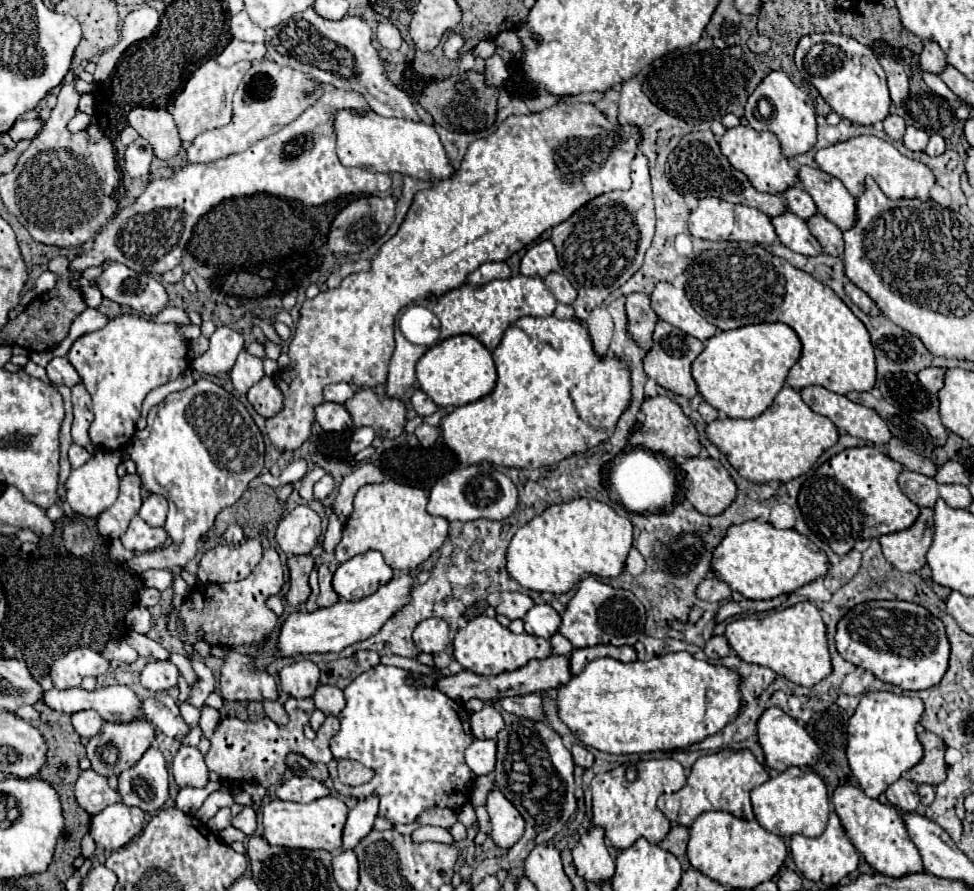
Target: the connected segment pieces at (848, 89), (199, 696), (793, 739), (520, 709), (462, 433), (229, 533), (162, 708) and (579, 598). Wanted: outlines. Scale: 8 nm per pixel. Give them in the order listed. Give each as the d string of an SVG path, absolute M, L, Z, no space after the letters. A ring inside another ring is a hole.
M832 32L804 36L796 48L796 66L840 118L860 126L870 126L882 122L890 114L892 100L886 74L874 52L854 38Z
M192 660L192 666L196 672L196 682L190 686L190 694L186 702L194 708L202 708L206 698L216 690L216 680L214 680L214 674L204 666L204 662Z
M780 708L766 710L758 722L758 738L764 748L766 764L778 772L790 768L790 766L814 766L822 758L820 746L812 740L812 736L796 724L796 720L788 718Z
M528 694L528 696L516 696L516 698L502 698L498 700L500 708L506 712L512 712L516 716L524 716L530 720L544 720L544 704L540 694Z
M534 316L518 318L514 324L508 326L508 330L504 332L502 342L492 352L492 356L494 356L496 370L498 370L498 380L496 380L496 388L492 390L492 394L480 398L474 404L458 406L452 414L448 414L446 418L442 418L444 442L466 464L480 464L480 462L486 460L490 464L510 466L510 468L542 468L542 466L554 466L554 464L558 464L564 458L570 458L574 454L584 454L588 448L594 448L594 446L606 442L612 436L612 432L616 430L616 424L618 424L620 416L624 414L624 410L630 406L630 400L632 400L632 382L630 382L630 366L628 366L628 362L622 360L622 358L616 358L616 356L600 356L600 354L596 354L594 352L594 346L592 346L592 338L590 338L586 326L580 320L558 320L554 316L548 316L548 318L534 318Z
M236 522L236 524L230 524L228 530L224 532L224 538L228 544L240 544L244 542L244 532L242 532L242 526Z
M152 692L148 698L144 698L142 712L146 720L150 720L160 732L174 740L180 740L190 730L180 716L174 698L166 692Z
M588 576L580 582L578 592L568 602L566 612L562 614L560 632L574 644L574 648L586 648L596 644L612 644L612 646L634 646L638 638L644 634L646 610L644 604L628 590L612 588L610 584L598 582Z

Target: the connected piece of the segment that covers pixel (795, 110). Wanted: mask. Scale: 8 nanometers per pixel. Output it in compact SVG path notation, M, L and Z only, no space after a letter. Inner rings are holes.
M770 72L762 80L762 84L752 92L752 96L748 98L748 104L746 104L746 120L750 122L750 126L754 130L774 132L778 136L778 140L780 140L782 154L786 158L794 158L794 156L806 154L810 148L816 146L816 114L814 114L814 102L784 72ZM760 98L770 100L770 104L774 106L774 112L772 112L772 116L768 120L756 116L756 104L758 104Z

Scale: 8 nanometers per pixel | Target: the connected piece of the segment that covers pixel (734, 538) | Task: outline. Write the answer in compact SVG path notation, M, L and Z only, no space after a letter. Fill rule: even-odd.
M748 520L728 528L728 534L714 550L712 568L720 580L744 598L768 600L780 594L792 594L804 584L824 578L830 570L830 562L826 552L820 552L816 544L796 530L778 530L770 522Z

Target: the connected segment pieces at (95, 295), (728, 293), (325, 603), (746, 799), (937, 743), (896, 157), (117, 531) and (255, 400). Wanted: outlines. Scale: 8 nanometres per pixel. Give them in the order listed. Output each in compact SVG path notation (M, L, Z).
M88 286L88 288L84 290L84 300L86 300L86 304L88 304L90 308L98 308L100 302L102 302L102 294L100 294L100 290L96 290L94 286Z
M740 244L728 250L708 250L694 258L694 262L686 268L686 294L692 302L694 310L718 326L720 330L734 330L746 324L762 324L762 322L784 322L788 324L802 342L802 356L792 366L786 384L802 390L808 386L824 386L836 394L848 392L870 392L876 382L876 360L874 348L870 342L870 334L860 318L834 294L830 286L820 284L804 270L794 268L778 256L772 256L762 246L756 244Z
M320 564L318 566L318 580L320 580L320 596L318 596L318 606L320 608L330 608L338 602L338 594L332 588L332 574L330 570Z
M720 750L720 752L704 754L692 766L686 786L678 792L660 796L658 806L670 822L682 824L686 828L690 828L694 820L708 810L726 810L738 818L752 820L754 814L750 804L750 790L754 786L764 784L768 778L770 778L768 772L750 750L738 750L738 752Z
M920 732L918 734L922 746L924 746L924 758L910 770L910 778L916 784L940 784L946 780L948 766L944 762L946 744L940 736L932 732Z
M856 136L846 142L838 142L834 146L822 148L816 152L816 162L824 172L838 178L854 198L862 196L862 186L866 184L866 176L872 176L874 182L882 188L882 192L892 200L900 200L900 198L930 200L928 190L936 184L936 176L926 164L906 158L890 142L880 140L876 136Z
M126 474L120 480L118 500L98 516L98 532L106 538L120 538L132 516L138 514L142 506L142 480L138 474Z
M264 376L258 384L254 384L248 392L246 392L248 402L254 406L254 410L264 416L266 420L276 416L282 408L284 408L284 396L282 390L278 388L278 384L274 382L274 378Z

